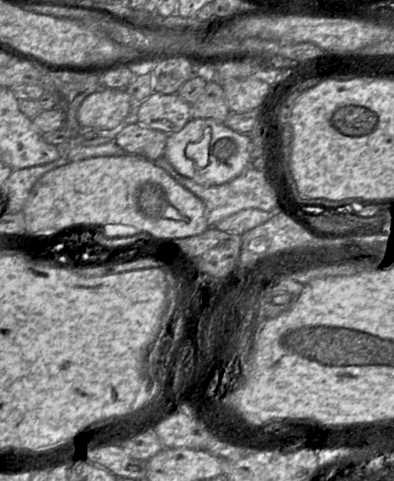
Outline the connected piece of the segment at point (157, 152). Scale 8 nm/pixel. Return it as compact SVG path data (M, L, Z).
M135 123L118 133L114 142L127 154L155 161L164 156L167 138L161 131Z

